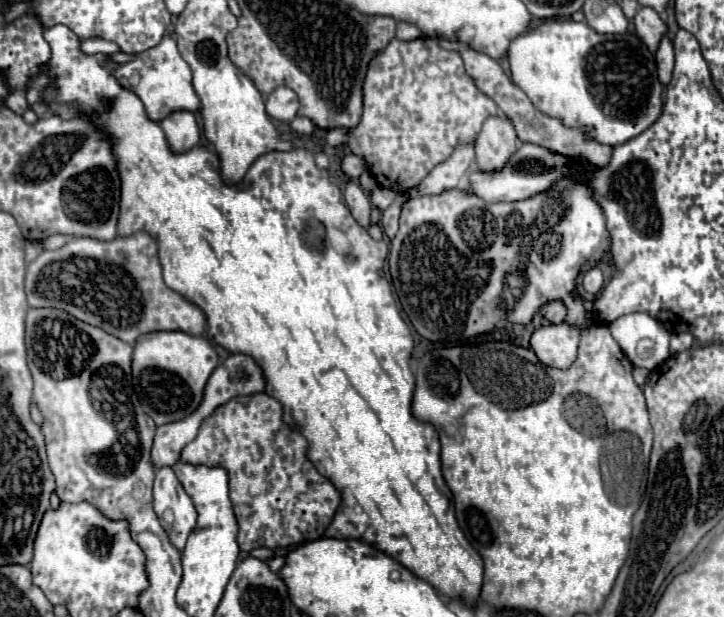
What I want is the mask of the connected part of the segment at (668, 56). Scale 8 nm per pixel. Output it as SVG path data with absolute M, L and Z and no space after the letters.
M668 37L662 39L660 49L656 51L656 63L658 63L658 79L666 87L670 83L672 69L674 69L674 51L672 51L672 43Z

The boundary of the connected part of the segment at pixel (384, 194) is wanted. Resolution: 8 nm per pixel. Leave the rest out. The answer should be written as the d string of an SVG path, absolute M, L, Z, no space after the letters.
M378 187L376 191L372 191L370 195L370 201L380 209L384 211L386 207L390 207L390 203L394 203L398 191L392 191L392 189L386 189L386 187Z

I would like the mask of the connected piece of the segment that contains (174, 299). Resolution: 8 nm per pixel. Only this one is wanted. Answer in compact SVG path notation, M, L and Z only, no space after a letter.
M142 231L102 243L72 237L60 249L42 251L26 269L26 295L30 307L62 309L130 345L140 335L158 329L180 329L190 335L202 335L206 329L202 309L166 287L156 241Z

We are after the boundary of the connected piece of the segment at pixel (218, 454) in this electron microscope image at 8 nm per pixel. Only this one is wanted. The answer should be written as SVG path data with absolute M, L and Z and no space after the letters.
M246 395L234 397L214 415L204 419L200 431L192 443L182 451L182 461L186 463L204 463L204 465L222 465L230 475L230 499L238 519L238 545L242 551L250 553L258 547L286 549L300 545L302 541L320 539L326 527L330 525L336 509L342 503L340 491L332 485L330 479L322 477L312 461L306 455L308 441L282 421L282 405L266 395Z

